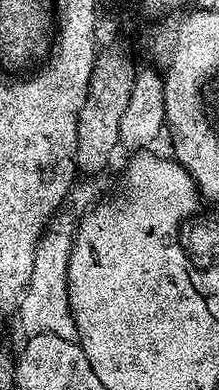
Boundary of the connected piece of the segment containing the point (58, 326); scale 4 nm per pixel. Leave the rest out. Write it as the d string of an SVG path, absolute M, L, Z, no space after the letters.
M57 234L54 238L44 236L39 240L39 247L33 260L33 276L29 276L29 284L19 302L17 319L24 335L48 334L61 336L61 340L70 342L78 339L77 324L73 320L73 312L69 304L69 288L67 287L67 273L71 259L72 235Z

